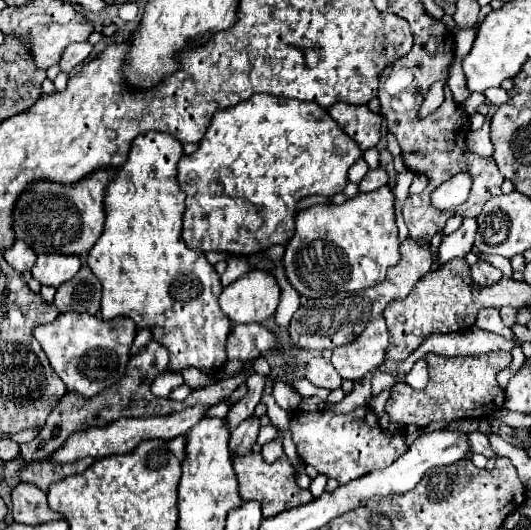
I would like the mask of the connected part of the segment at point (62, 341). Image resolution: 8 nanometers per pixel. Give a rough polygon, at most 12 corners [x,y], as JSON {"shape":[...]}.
{"shape":[[61,313],[33,335],[67,389],[93,397],[123,377],[127,317]]}

